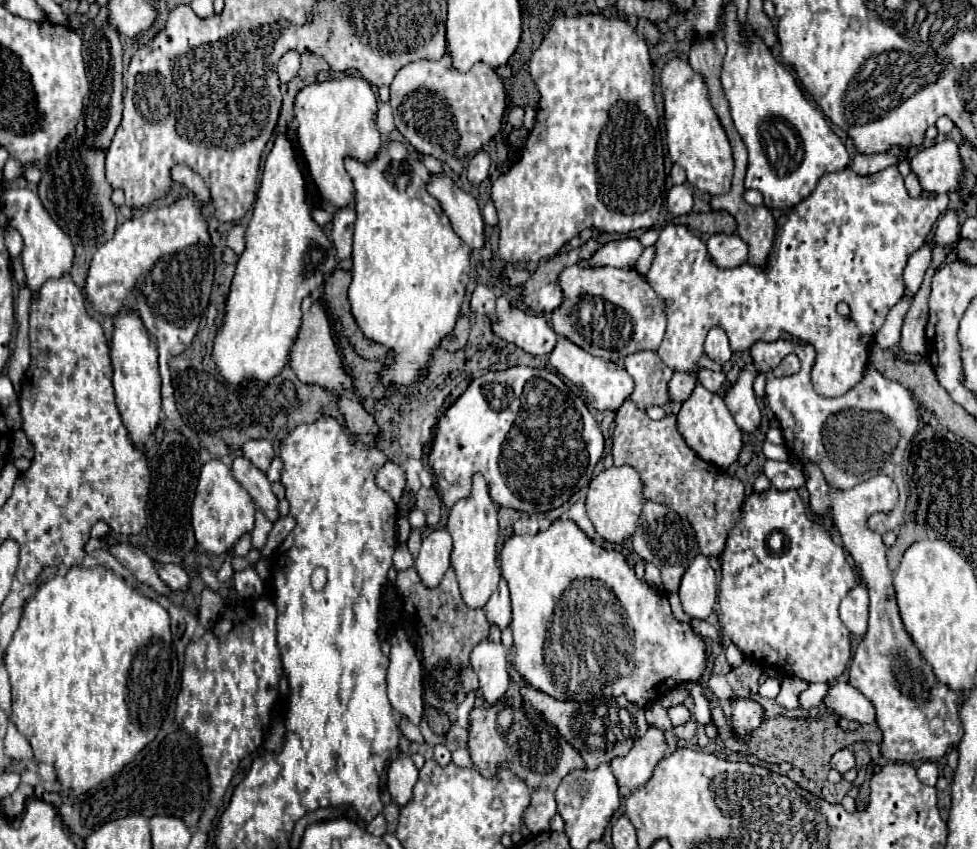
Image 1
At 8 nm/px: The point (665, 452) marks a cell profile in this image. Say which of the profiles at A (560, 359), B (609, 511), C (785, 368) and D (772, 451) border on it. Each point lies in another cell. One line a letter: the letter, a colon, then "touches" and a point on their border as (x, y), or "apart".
A: touches (622, 403)
B: touches (638, 475)
C: apart
D: apart

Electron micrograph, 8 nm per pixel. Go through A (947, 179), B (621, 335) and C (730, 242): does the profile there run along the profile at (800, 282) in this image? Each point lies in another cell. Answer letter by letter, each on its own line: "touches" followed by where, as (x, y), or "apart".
A: touches (935, 194)
B: touches (664, 308)
C: touches (715, 263)

